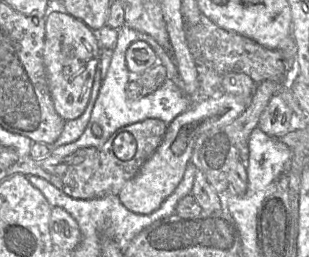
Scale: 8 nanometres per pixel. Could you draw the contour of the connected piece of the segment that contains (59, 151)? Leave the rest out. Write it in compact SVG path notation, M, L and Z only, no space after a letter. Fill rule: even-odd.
M105 25L96 31L95 36L101 48L102 85L85 131L76 141L52 149L51 153L55 156L65 157L80 148L101 147L120 128L148 118L160 119L168 125L194 103L194 99L178 85L178 71L171 52L165 50L153 37L126 25L119 30ZM138 40L145 41L152 47L159 62L166 67L168 78L153 93L139 99L129 99L126 94L126 86L132 74L127 69L125 56L128 47Z

